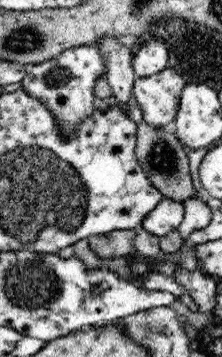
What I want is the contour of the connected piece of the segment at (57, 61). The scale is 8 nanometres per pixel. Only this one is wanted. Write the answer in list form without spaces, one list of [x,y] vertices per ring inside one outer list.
[[[97,45],[76,46],[64,50],[59,56],[47,59],[36,65],[26,65],[27,74],[21,81],[22,88],[27,93],[45,103],[57,117],[63,135],[69,138],[74,133],[76,124],[81,119],[88,118],[95,110],[95,84],[106,76],[107,67]]]

